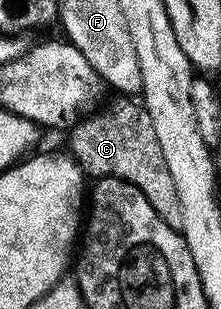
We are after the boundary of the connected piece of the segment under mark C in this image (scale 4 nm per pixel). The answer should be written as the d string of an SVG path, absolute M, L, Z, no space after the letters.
M117 99L110 109L105 109L102 113L97 113L94 117L86 116L73 125L68 134L68 152L74 161L81 166L82 174L90 178L98 177L118 177L143 191L147 195L147 203L159 211L159 215L167 224L176 230L180 230L183 223L183 207L179 204L179 191L175 191L175 179L171 179L171 171L167 171L167 159L163 159L163 147L159 147L159 139L155 135L155 128L151 123L151 116L140 104L137 105L133 99Z

